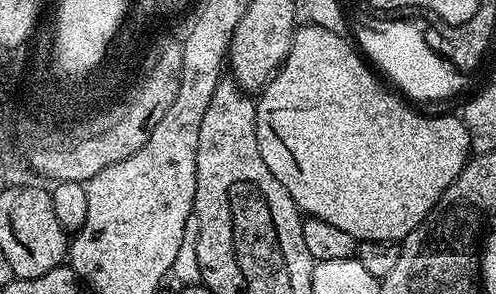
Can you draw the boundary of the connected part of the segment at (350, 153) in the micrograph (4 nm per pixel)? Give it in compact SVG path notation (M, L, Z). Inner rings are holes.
M303 24L302 26L296 27L291 49L286 58L283 59L282 68L272 76L266 88L258 93L257 96L255 106L257 146L261 150L261 158L265 158L265 166L269 166L269 170L273 170L273 178L277 178L277 182L281 182L281 186L285 186L285 190L289 190L289 198L293 198L293 202L299 207L299 211L304 217L312 220L320 220L321 222L329 222L333 226L339 227L340 230L346 230L348 234L353 234L356 242L361 240L393 240L401 242L429 215L435 203L441 198L441 194L445 194L445 190L449 190L451 183L461 174L461 170L466 166L473 152L471 135L468 134L466 126L463 125L462 119L458 115L422 116L421 113L414 112L410 108L412 105L406 99L396 95L368 67L364 57L356 51L353 44L353 49L351 49L349 41L350 39L333 34L321 26Z

